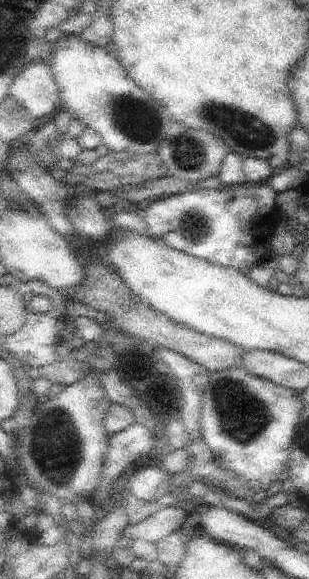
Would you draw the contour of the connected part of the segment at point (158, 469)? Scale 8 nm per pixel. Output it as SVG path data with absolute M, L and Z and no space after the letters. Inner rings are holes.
M148 462L142 468L134 470L134 474L130 478L130 490L138 500L150 502L154 498L156 488L160 486L160 482L166 482L168 476L170 476L170 472L166 472L160 464Z

